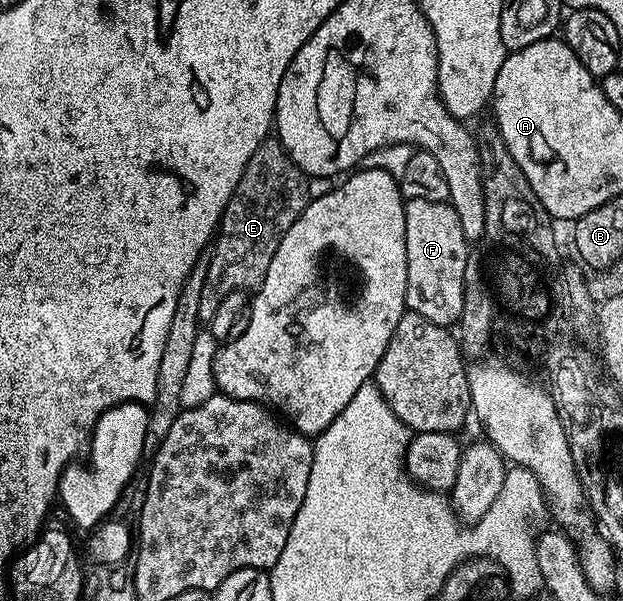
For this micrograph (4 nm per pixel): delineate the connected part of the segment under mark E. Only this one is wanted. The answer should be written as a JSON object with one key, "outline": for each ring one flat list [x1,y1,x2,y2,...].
{"outline":[[269,137,258,145,258,149,254,149,254,157,250,157,242,173,242,181,238,181,226,205,224,216,220,218,218,234,211,248,212,255,210,251,207,256,206,285,202,285,202,301,198,308,198,317,202,321,211,321,214,313,218,313,218,305,222,305,222,301,226,301,230,293,235,291,248,293,259,288,261,281,266,277,266,269,270,269,270,263,274,261,274,253,278,253,282,237,286,237,290,225,294,225,294,221,298,221,300,214,308,207,310,194,308,195,307,182,309,183,309,180,304,172,286,153,279,138]]}

